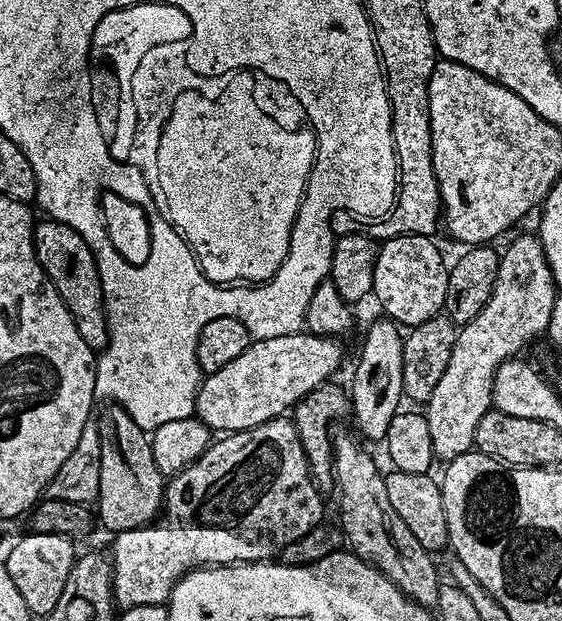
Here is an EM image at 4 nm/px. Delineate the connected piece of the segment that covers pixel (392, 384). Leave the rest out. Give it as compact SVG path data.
M388 318L380 319L365 332L365 341L361 344L361 357L358 358L357 369L353 372L353 392L351 391L351 416L357 419L357 426L362 432L360 435L366 441L377 442L384 441L387 426L391 426L391 418L395 418L405 396L403 332L394 321Z

